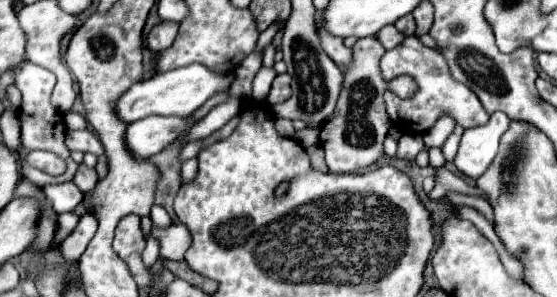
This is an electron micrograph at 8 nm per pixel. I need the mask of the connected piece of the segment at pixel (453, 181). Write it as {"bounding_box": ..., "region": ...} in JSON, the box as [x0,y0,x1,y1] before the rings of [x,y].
{"bounding_box":[428,166,488,200],"region":[[[442,166],[442,168],[434,168],[434,170],[436,170],[436,174],[434,174],[434,178],[436,178],[436,186],[434,186],[434,190],[428,194],[432,200],[442,198],[446,192],[474,194],[474,196],[480,196],[480,198],[488,200],[488,196],[486,196],[482,190],[478,190],[476,186],[466,184],[462,178],[458,178],[458,176],[456,176],[456,174],[452,174],[450,170],[446,170],[444,166]]]}

